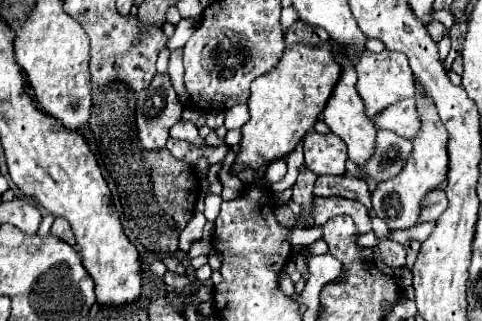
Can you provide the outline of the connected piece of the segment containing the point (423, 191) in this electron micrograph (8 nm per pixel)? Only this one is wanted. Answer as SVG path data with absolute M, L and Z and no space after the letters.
M420 90L416 94L418 100L418 112L420 112L420 120L422 120L422 130L418 134L418 138L412 142L414 150L408 156L408 162L404 166L404 170L400 172L400 176L378 184L378 188L374 190L372 196L372 206L374 206L374 214L378 218L382 218L390 230L408 230L412 226L416 226L418 218L420 218L420 210L422 210L422 200L436 190L448 176L448 152L446 152L446 130L444 126L440 126L440 122L436 122L436 110L432 110L432 102L424 102L424 98L420 98Z

